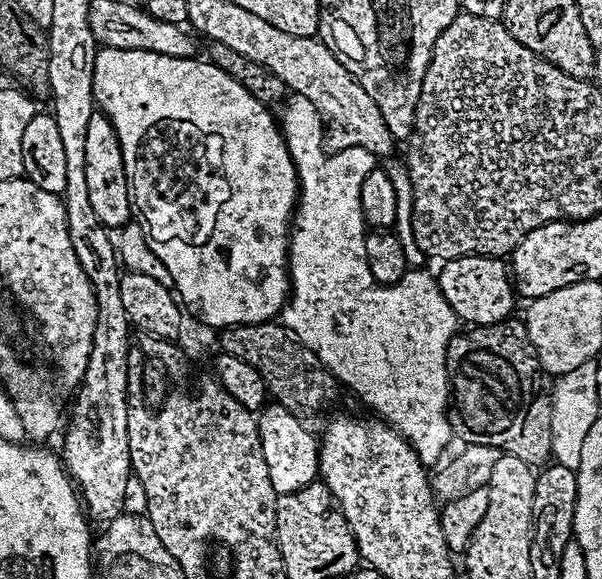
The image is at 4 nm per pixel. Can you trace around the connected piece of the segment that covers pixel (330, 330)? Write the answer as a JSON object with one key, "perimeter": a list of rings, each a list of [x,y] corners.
{"perimeter":[[[291,95],[286,98],[282,109],[281,132],[283,142],[287,145],[289,155],[295,164],[295,171],[299,178],[299,191],[293,214],[293,224],[289,229],[289,296],[287,304],[281,310],[281,324],[300,345],[315,353],[316,359],[336,382],[344,381],[371,408],[368,410],[374,411],[387,424],[392,425],[414,447],[417,455],[423,460],[424,466],[431,467],[431,464],[446,451],[447,444],[453,441],[453,430],[449,420],[449,382],[447,380],[447,348],[457,332],[457,318],[453,307],[449,307],[445,295],[441,295],[438,280],[432,274],[430,277],[429,274],[422,273],[424,270],[419,267],[412,268],[400,281],[392,285],[379,285],[375,282],[369,271],[369,263],[365,259],[365,247],[363,246],[365,222],[361,211],[361,183],[365,183],[363,173],[369,175],[367,165],[376,168],[377,158],[375,154],[352,145],[340,148],[340,153],[331,153],[327,157],[326,151],[323,150],[325,122],[323,116],[317,111],[317,107],[313,103],[309,103],[309,99]]]}

